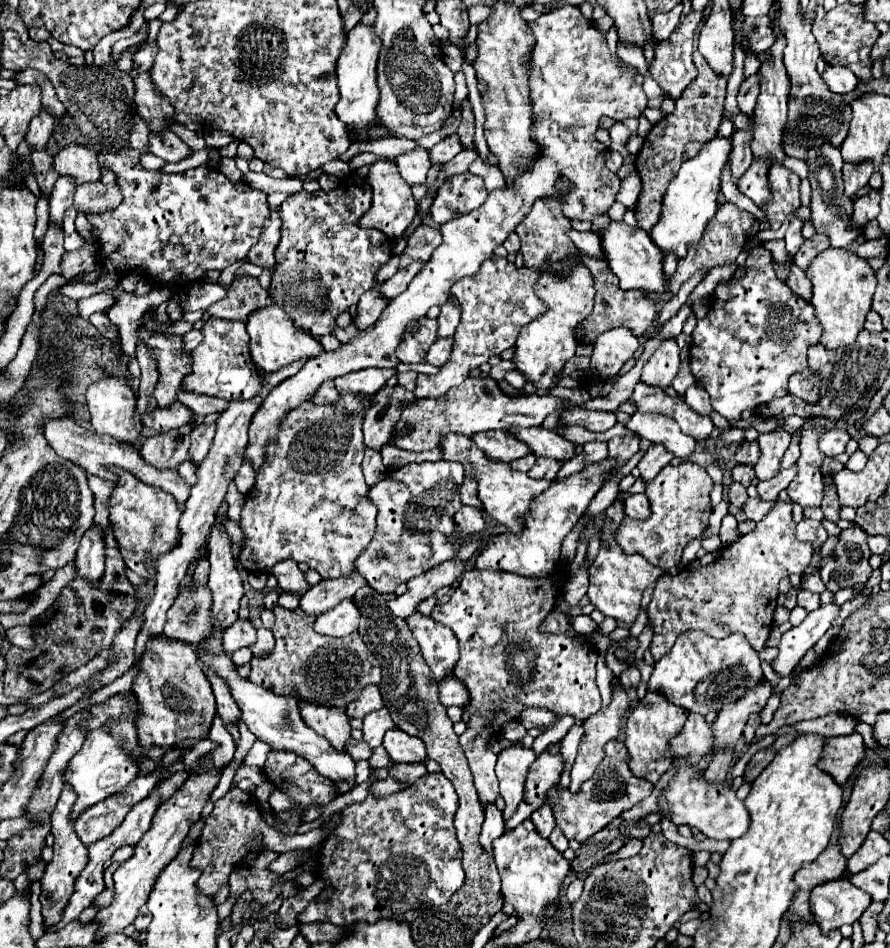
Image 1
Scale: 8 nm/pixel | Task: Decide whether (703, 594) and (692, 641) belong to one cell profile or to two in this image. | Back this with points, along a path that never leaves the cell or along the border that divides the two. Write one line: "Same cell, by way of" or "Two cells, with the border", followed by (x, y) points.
Two cells, with the border (658, 661), (668, 651), (672, 650), (676, 639), (682, 633), (689, 630), (707, 633), (716, 639), (723, 639), (735, 633)

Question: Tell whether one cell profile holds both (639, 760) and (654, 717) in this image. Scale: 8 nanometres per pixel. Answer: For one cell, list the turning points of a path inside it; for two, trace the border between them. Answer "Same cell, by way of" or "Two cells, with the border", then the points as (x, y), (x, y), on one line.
Same cell, by way of (635, 737)

